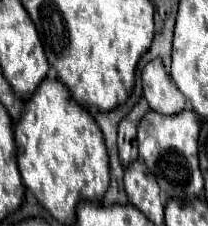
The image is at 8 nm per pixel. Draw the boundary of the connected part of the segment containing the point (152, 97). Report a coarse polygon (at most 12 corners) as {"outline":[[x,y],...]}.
{"outline":[[161,59],[143,69],[143,95],[161,115],[187,107]]}

